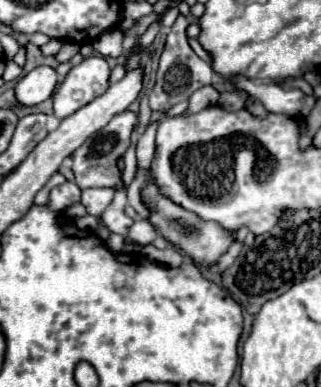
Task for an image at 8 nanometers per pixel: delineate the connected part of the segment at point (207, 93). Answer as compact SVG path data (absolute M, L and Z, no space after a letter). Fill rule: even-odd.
M211 85L207 87L201 87L199 91L195 91L191 97L189 97L189 107L185 113L197 113L209 105L215 105L219 101L219 91Z

